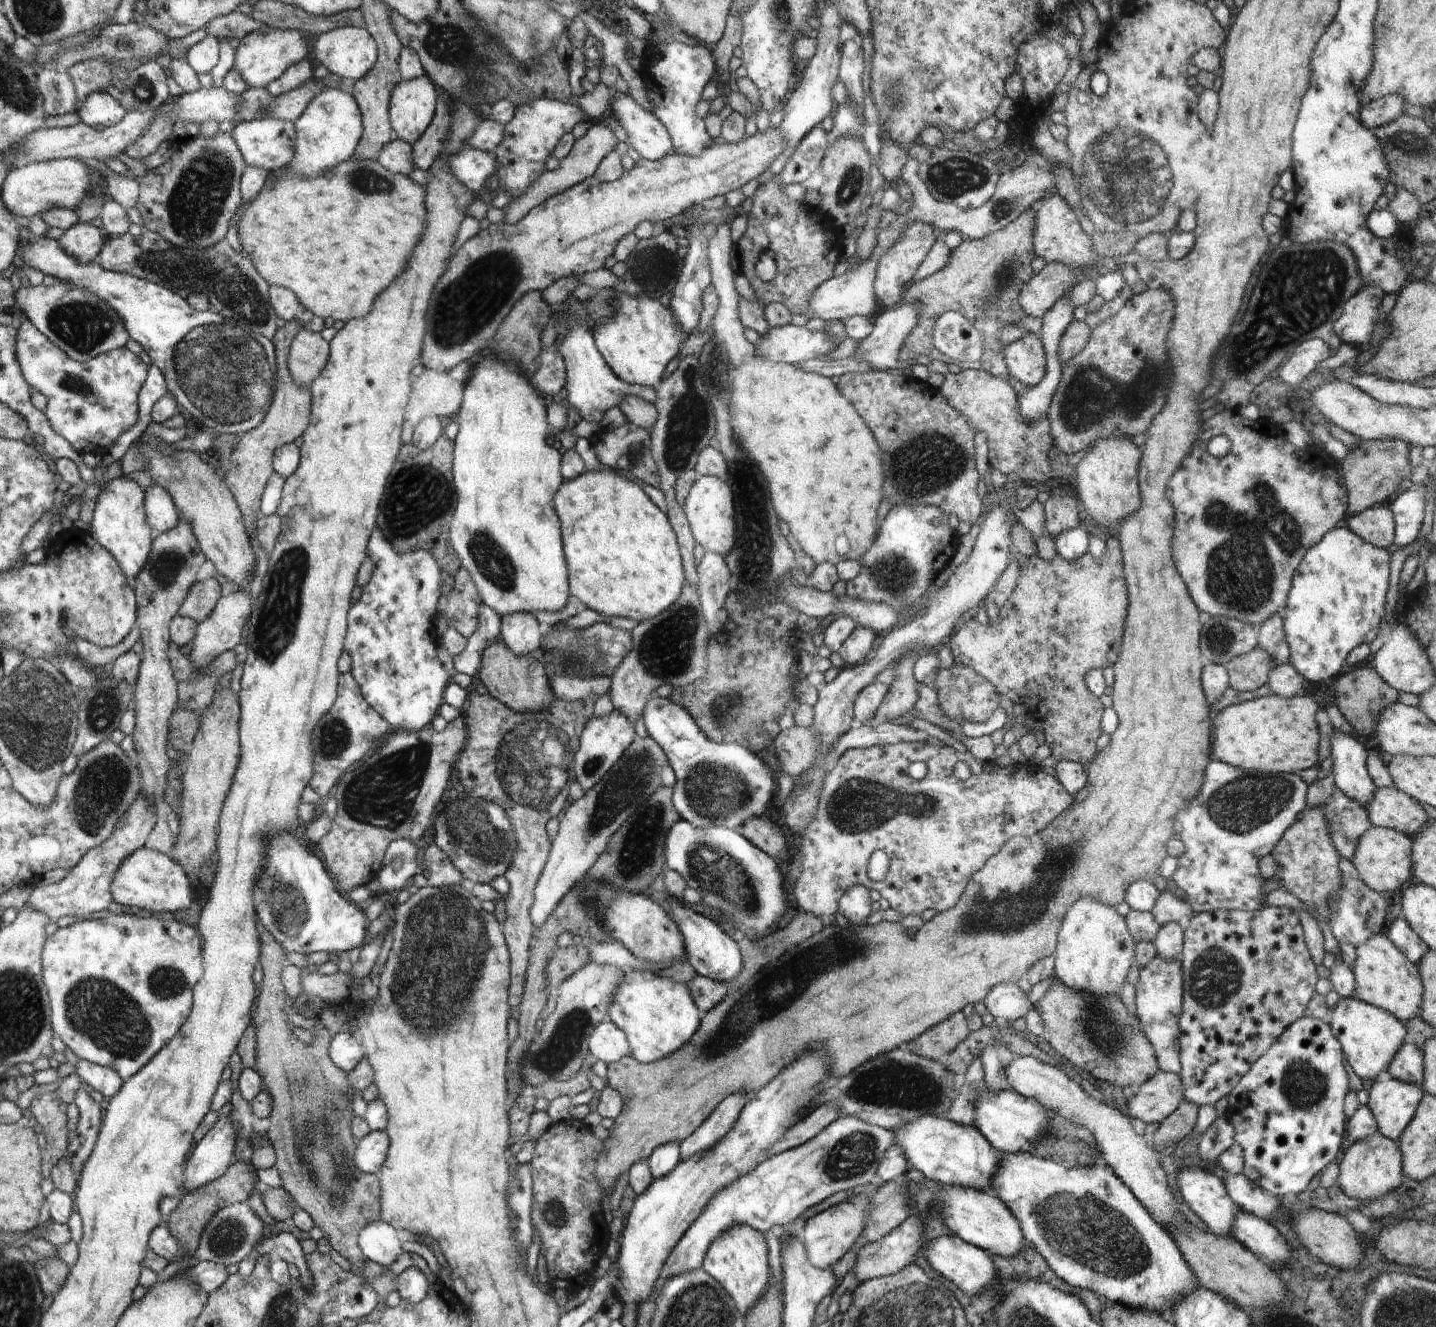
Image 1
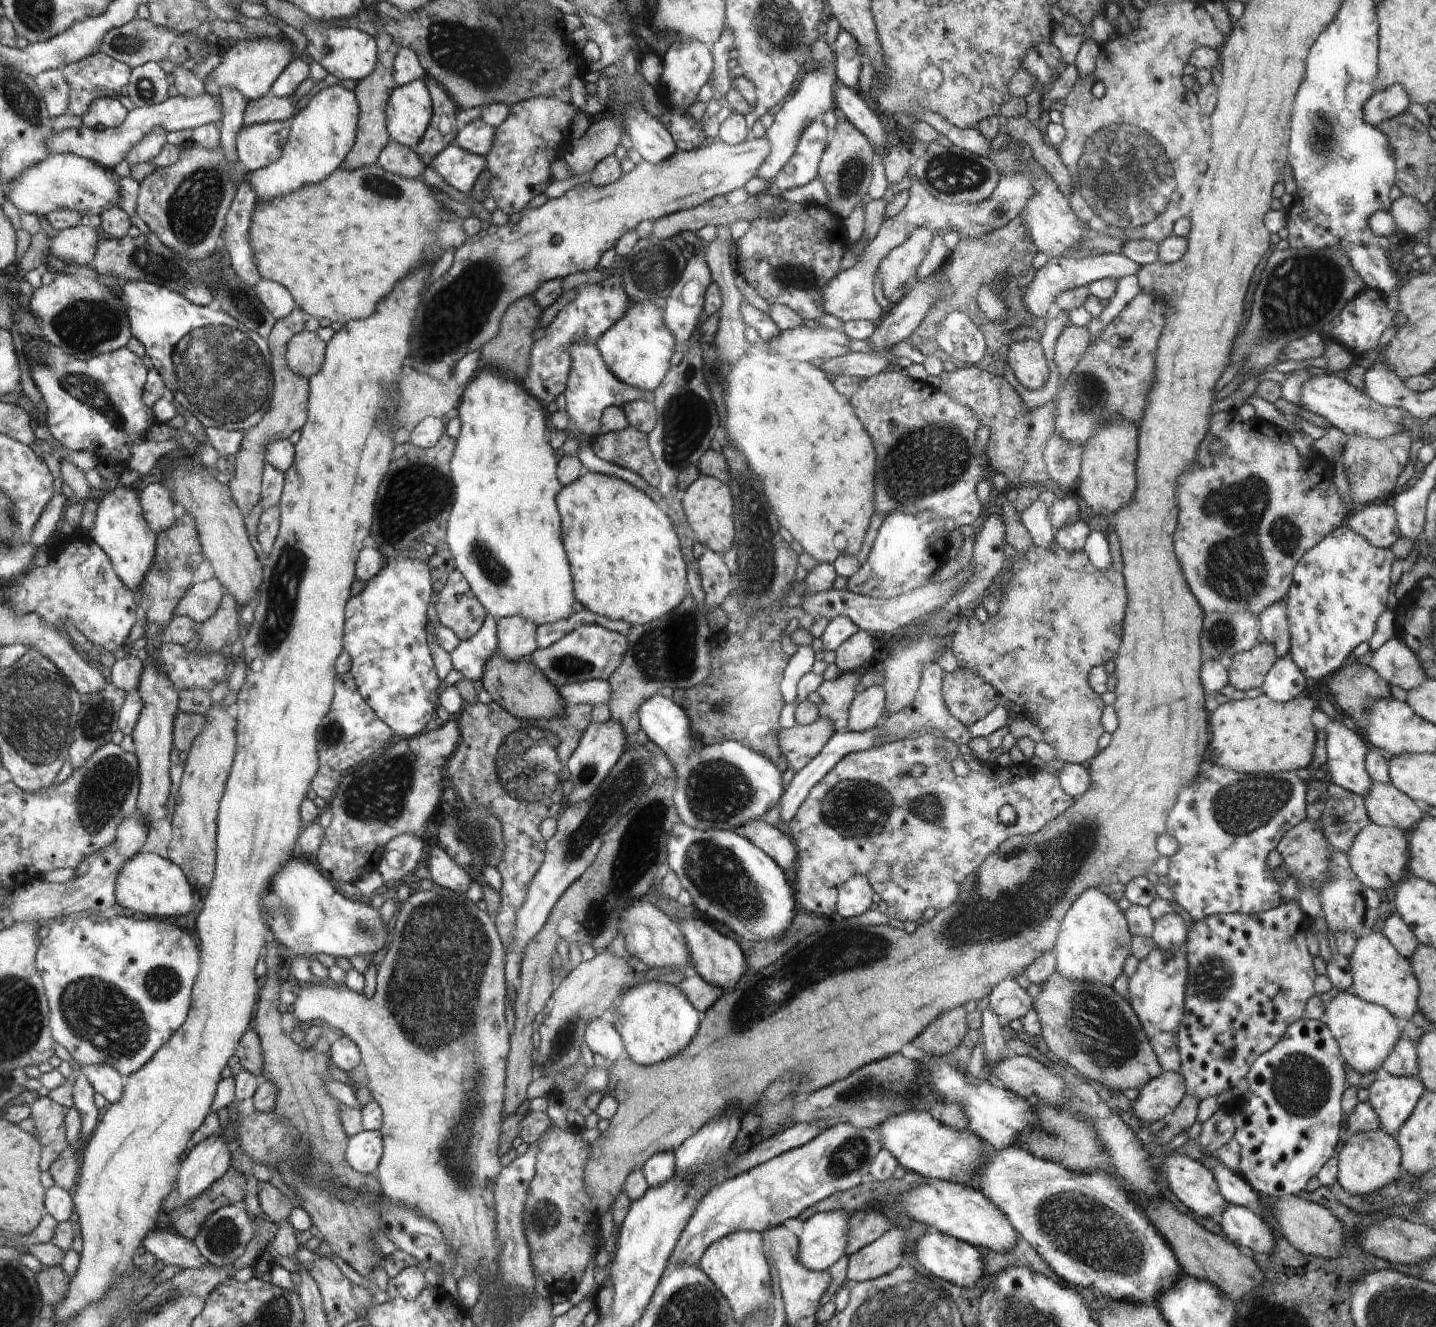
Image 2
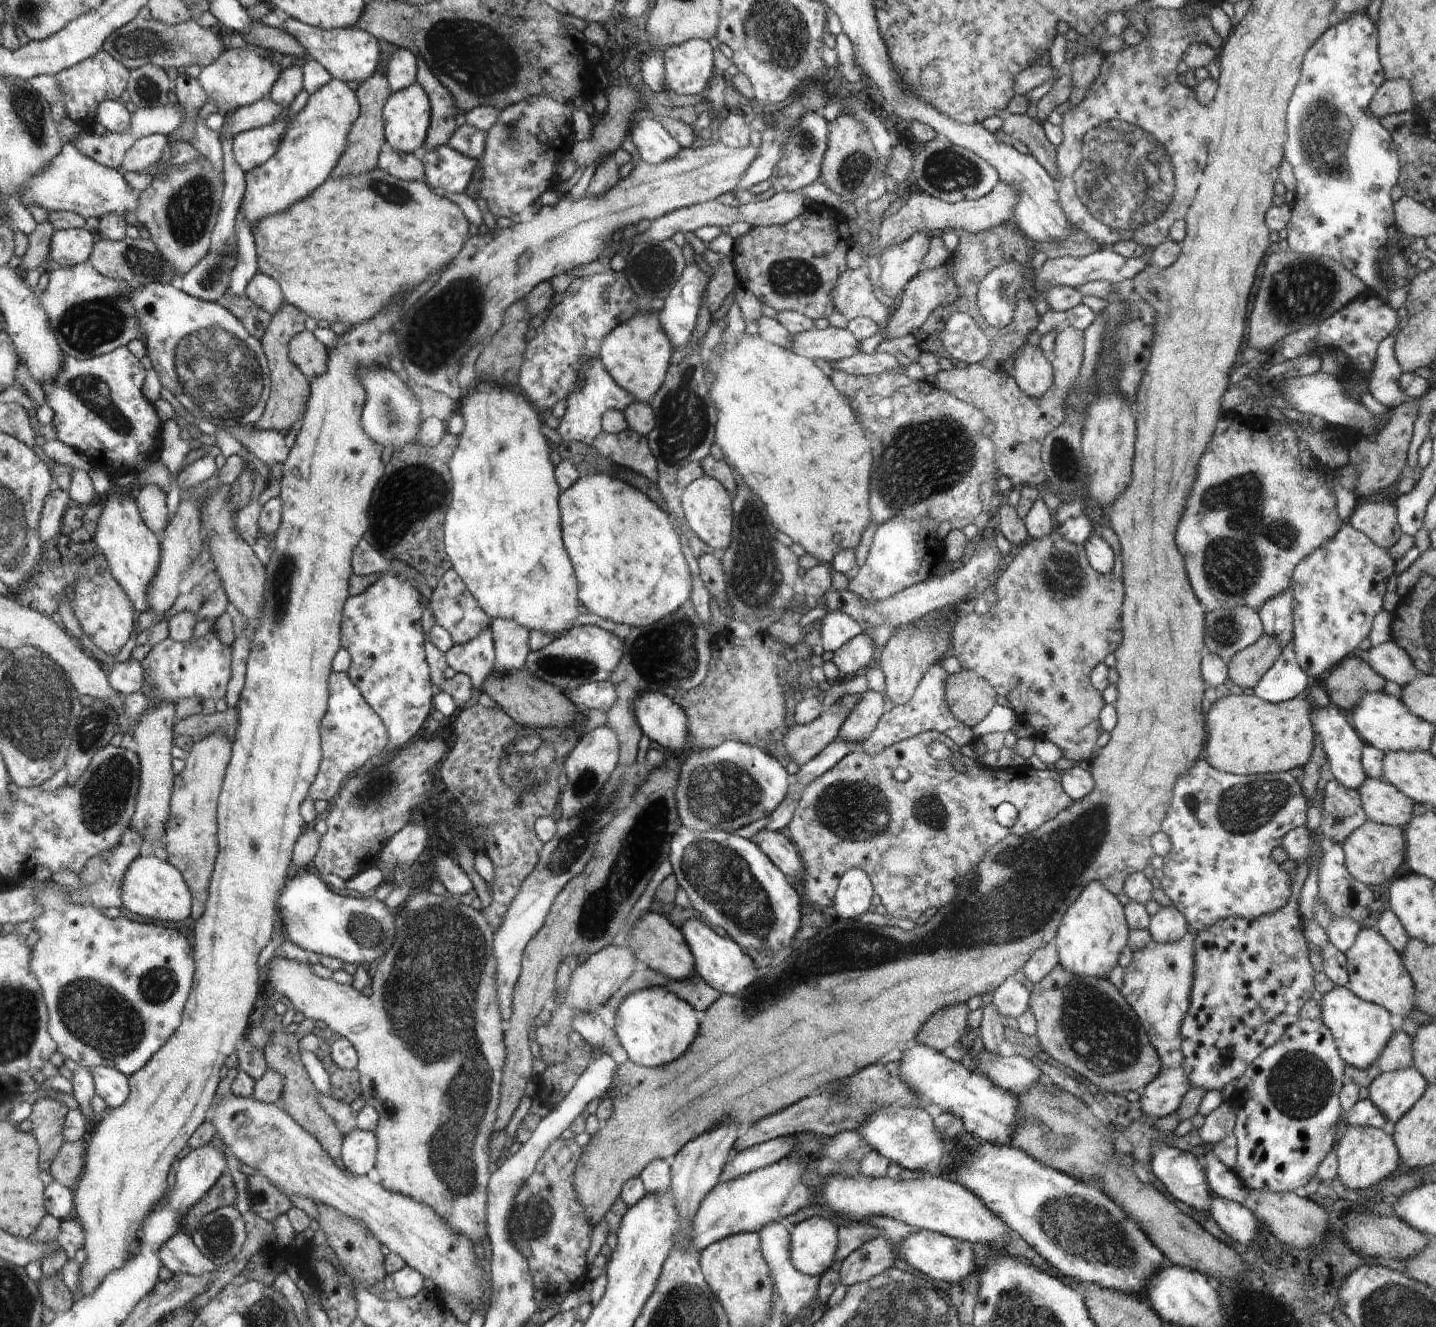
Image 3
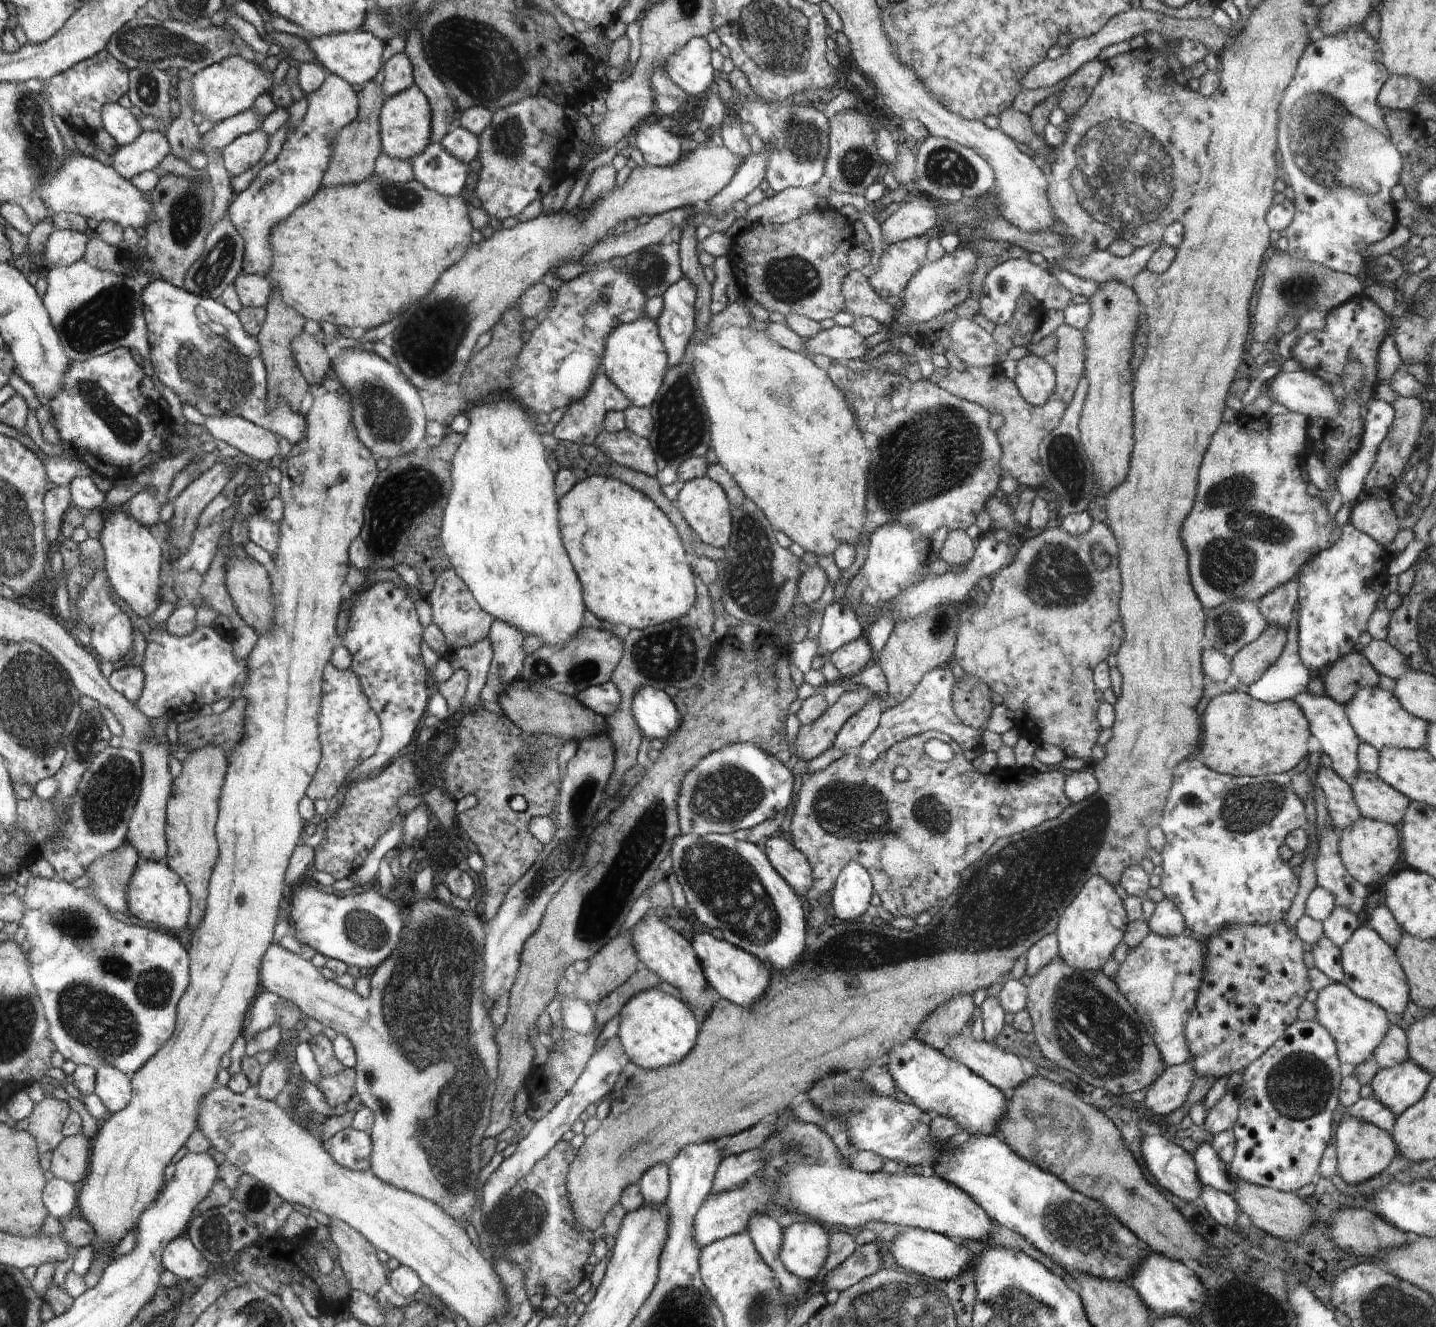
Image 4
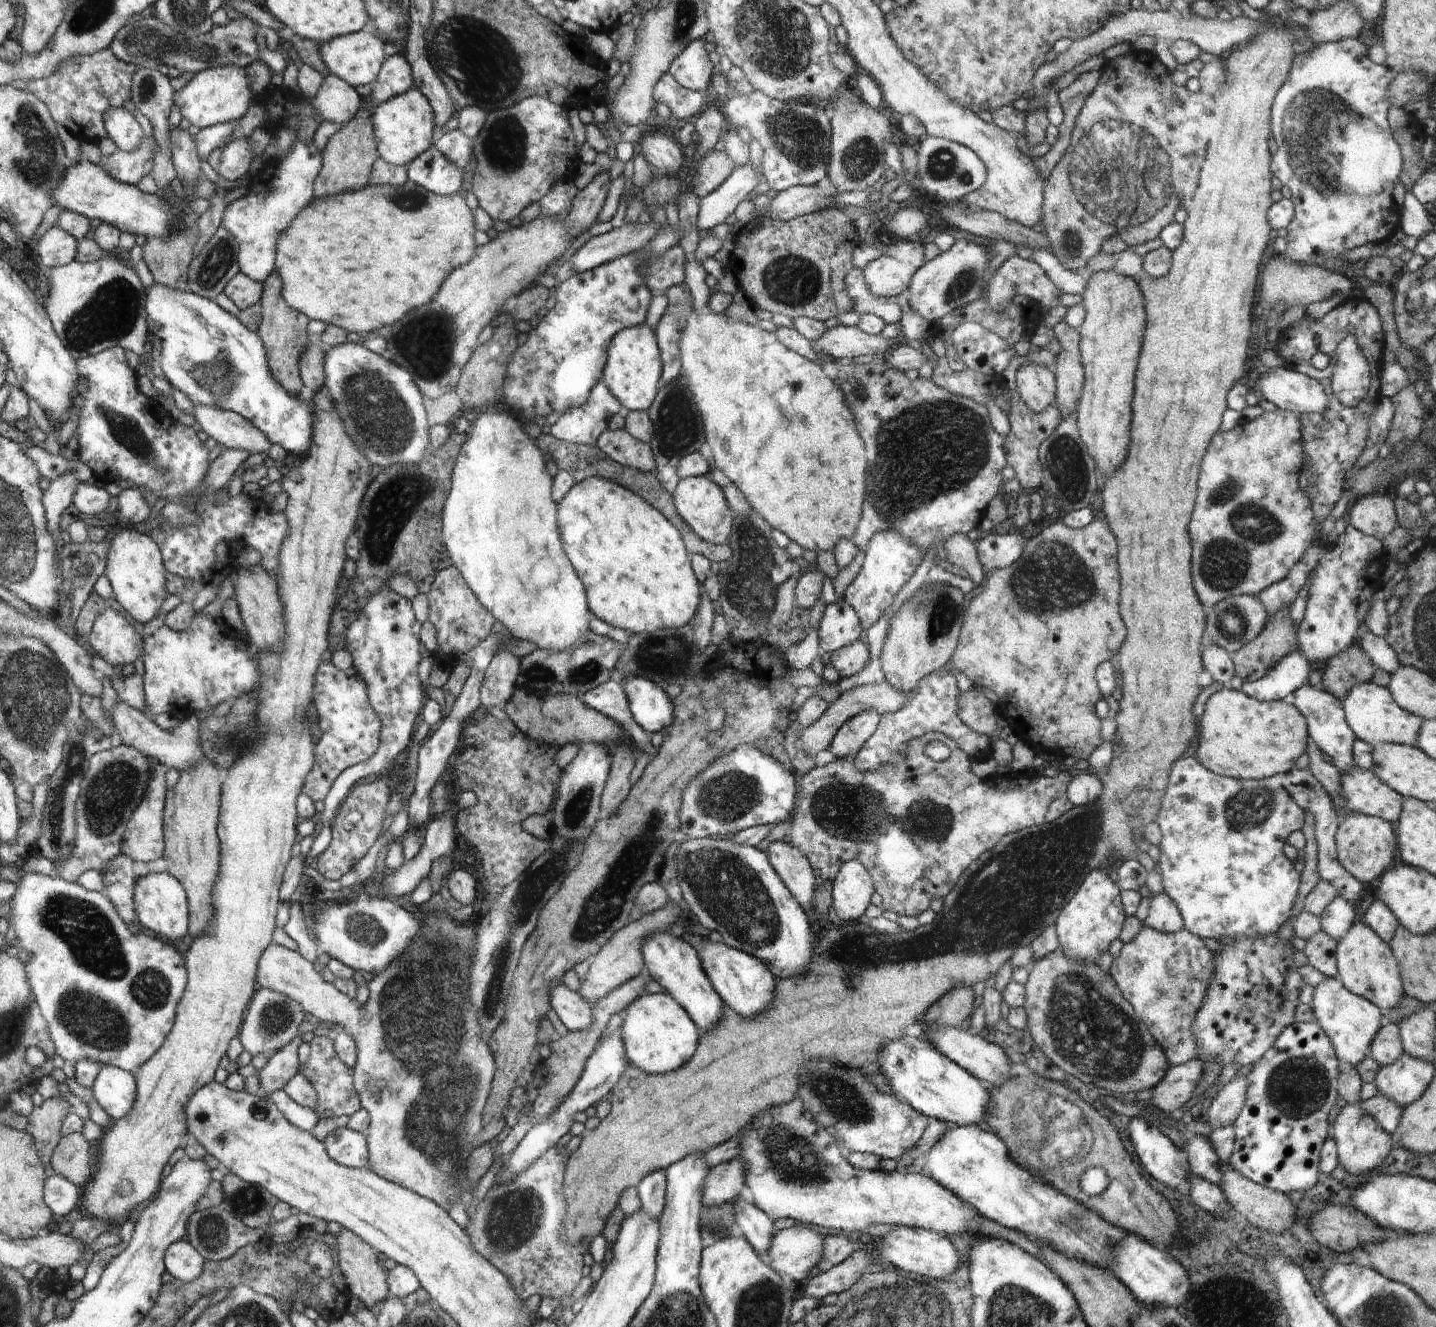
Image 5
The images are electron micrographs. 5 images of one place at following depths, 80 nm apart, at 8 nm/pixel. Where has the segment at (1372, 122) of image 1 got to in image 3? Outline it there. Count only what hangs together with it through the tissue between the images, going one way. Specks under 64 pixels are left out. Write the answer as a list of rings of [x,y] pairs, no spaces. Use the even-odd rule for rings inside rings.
[[[1386,79],[1374,93],[1369,110],[1372,116],[1380,120],[1388,114],[1412,111],[1415,106],[1409,80]]]

